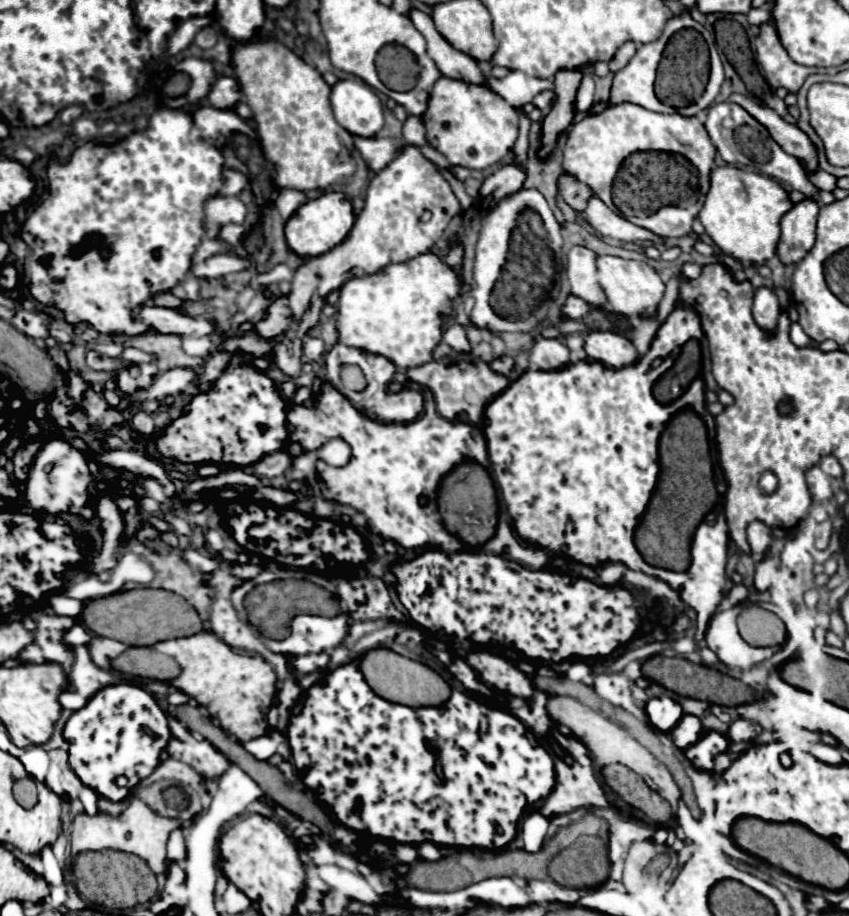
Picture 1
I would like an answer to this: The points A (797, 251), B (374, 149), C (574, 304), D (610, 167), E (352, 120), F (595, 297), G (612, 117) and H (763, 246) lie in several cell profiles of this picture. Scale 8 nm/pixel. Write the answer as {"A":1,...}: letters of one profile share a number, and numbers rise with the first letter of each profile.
{"A":1,"B":2,"C":3,"D":4,"E":5,"F":6,"G":4,"H":7}

